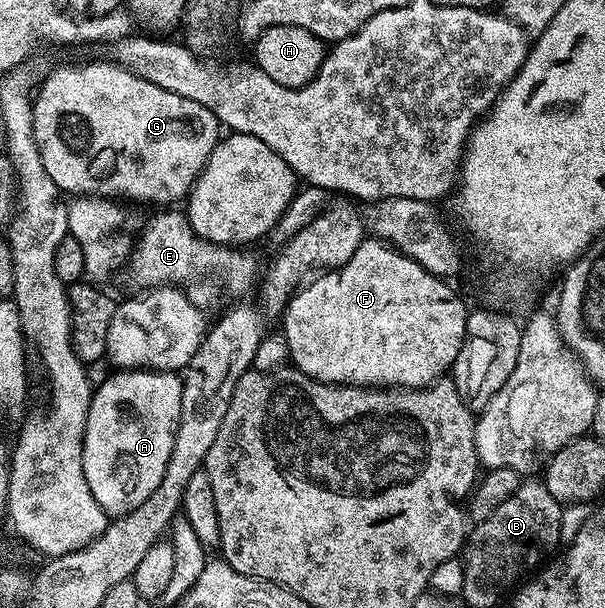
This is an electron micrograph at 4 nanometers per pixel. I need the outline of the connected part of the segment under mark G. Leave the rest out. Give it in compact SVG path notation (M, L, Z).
M114 61L107 62L88 63L85 67L60 67L57 71L50 72L45 79L43 76L42 82L35 92L32 105L32 132L34 141L38 145L38 153L42 157L42 165L46 168L46 173L50 173L50 181L54 181L54 185L58 185L60 192L72 197L100 196L115 201L137 199L140 203L160 203L156 205L179 204L176 202L180 198L181 202L191 192L210 153L222 138L220 120L210 109L206 109L206 105L200 105L198 101L190 101L190 97L178 97L178 93L170 93L170 89L158 89L158 85L150 85L150 81L142 81L142 77L130 73L125 67L120 67Z

